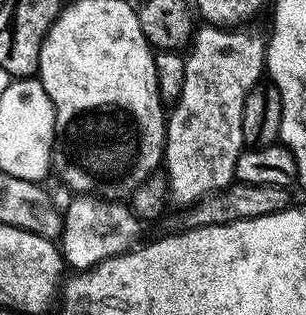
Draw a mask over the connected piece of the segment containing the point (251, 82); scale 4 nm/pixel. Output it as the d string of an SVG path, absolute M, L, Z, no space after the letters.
M202 24L193 31L192 41L189 43L188 49L185 51L186 67L184 68L184 86L180 92L180 96L173 103L174 111L171 109L168 114L166 124L166 148L164 151L164 177L168 187L168 198L171 203L174 202L181 208L189 208L206 198L210 194L215 194L218 190L231 185L235 181L234 173L236 172L236 160L242 155L244 143L242 141L242 117L244 116L244 100L248 96L248 92L252 92L252 88L263 81L264 71L266 70L266 43L267 39L262 38L252 31L246 30L250 28L227 28L225 26L212 26Z

